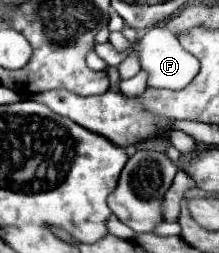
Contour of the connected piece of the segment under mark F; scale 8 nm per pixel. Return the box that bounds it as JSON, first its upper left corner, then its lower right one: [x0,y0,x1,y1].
[131,24,199,90]

